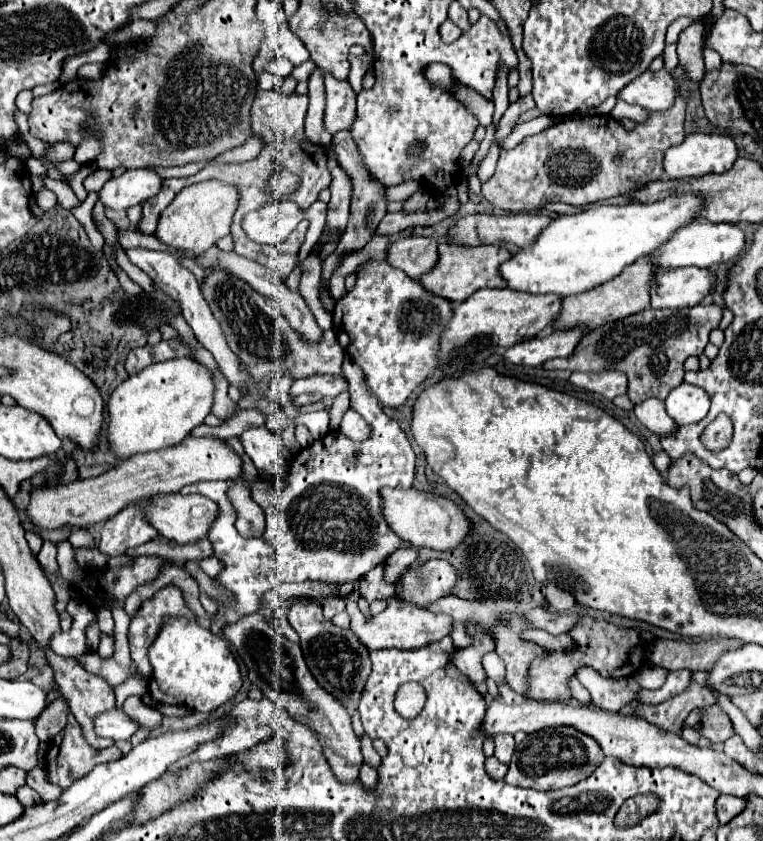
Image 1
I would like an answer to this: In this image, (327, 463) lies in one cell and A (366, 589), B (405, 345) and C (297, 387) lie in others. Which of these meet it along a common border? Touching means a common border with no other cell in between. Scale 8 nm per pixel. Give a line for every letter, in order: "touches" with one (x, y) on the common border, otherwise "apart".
A: touches (370, 570)
B: touches (365, 378)
C: touches (346, 381)

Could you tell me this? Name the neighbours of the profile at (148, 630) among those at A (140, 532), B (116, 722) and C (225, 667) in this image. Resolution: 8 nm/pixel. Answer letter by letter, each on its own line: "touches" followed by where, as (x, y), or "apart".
A: apart
B: apart
C: touches (156, 636)

